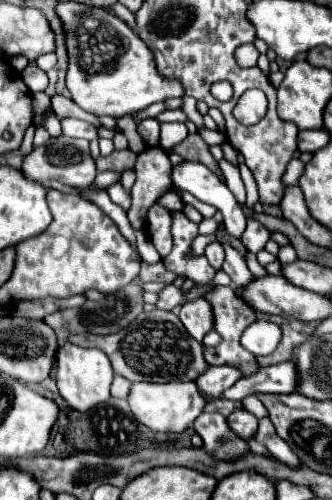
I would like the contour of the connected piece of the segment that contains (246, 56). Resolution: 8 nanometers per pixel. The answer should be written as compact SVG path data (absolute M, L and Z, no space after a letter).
M242 45L238 47L238 53L236 53L236 61L242 65L242 67L254 67L256 61L258 61L260 53L254 45Z

